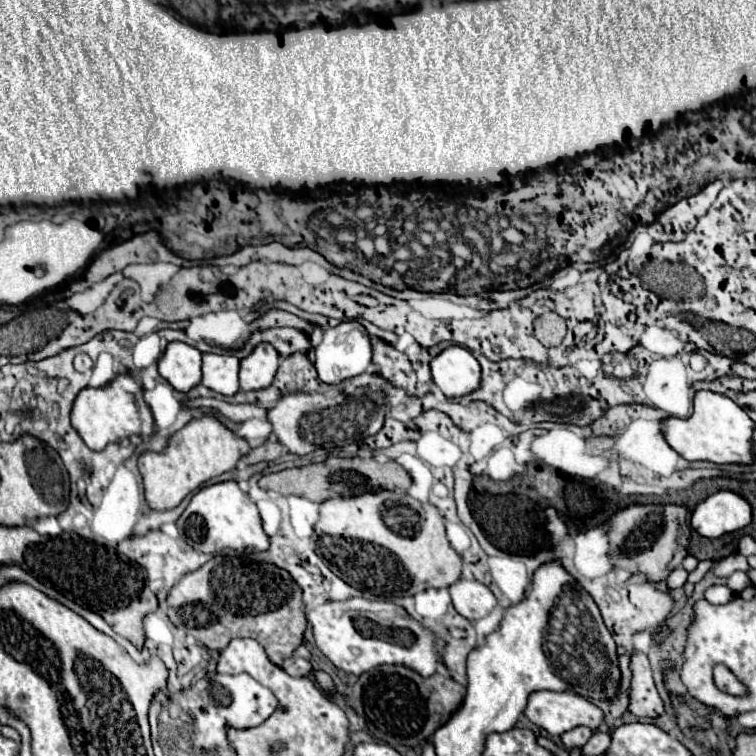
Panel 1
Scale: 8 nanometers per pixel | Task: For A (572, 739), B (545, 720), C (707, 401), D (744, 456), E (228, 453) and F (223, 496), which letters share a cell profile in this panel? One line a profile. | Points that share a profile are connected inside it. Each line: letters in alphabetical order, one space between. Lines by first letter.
A
B
C D
E
F

